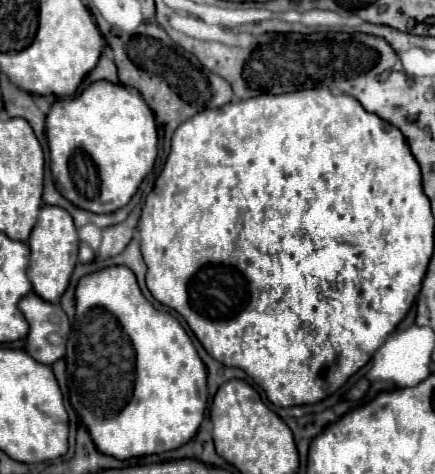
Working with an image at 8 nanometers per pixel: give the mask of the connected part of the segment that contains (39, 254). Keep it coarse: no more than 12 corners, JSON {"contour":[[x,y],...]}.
{"contour":[[44,205],[30,233],[28,279],[58,303],[78,261],[74,221]]}

